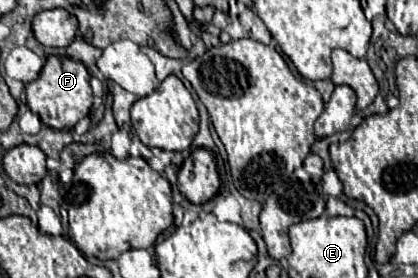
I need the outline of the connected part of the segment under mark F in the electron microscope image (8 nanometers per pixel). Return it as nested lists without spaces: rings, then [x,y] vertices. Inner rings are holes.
[[[49,55],[45,59],[45,67],[41,75],[27,83],[25,93],[27,93],[27,105],[33,113],[41,117],[41,121],[51,127],[51,129],[65,129],[65,127],[75,127],[81,117],[85,117],[91,107],[93,107],[93,89],[89,85],[91,75],[85,69],[81,61],[75,61],[71,57],[55,57]]]

